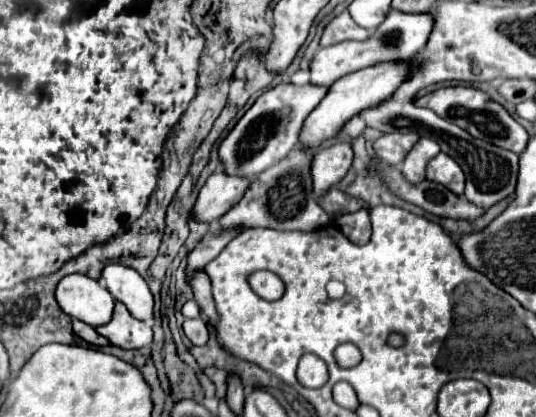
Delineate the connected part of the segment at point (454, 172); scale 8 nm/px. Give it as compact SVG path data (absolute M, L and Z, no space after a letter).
M444 152L436 154L428 166L426 166L426 178L440 182L442 186L446 186L450 192L462 196L464 194L464 172L460 170L460 166Z

